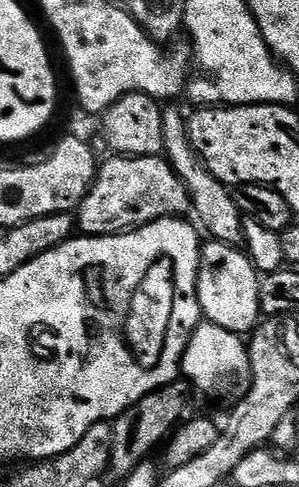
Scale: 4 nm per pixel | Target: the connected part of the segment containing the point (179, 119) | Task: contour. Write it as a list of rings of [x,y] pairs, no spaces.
[[[176,106],[165,107],[162,111],[162,142],[164,143],[163,155],[166,157],[168,165],[182,178],[182,182],[188,191],[188,197],[192,200],[191,211],[196,212],[195,219],[199,227],[205,233],[209,232],[212,240],[217,240],[223,244],[243,245],[244,241],[244,213],[238,210],[238,206],[232,197],[233,189],[227,184],[223,184],[204,165],[204,160],[196,153],[194,146],[190,142],[188,133],[188,121],[185,113],[180,113]]]

